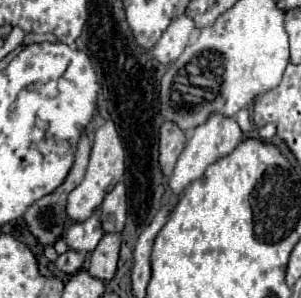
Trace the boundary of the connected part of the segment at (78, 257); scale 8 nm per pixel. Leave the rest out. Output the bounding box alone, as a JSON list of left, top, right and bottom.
[55,249,85,275]

